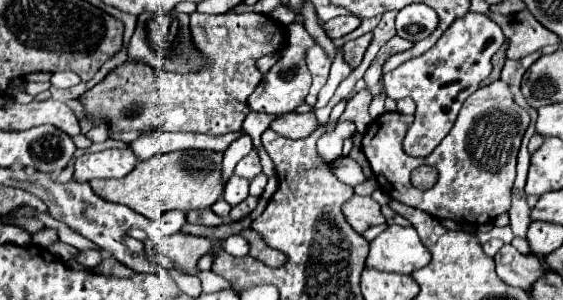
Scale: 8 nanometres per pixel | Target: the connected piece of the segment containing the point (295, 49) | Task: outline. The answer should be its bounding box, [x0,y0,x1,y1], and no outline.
[248,23,314,115]

